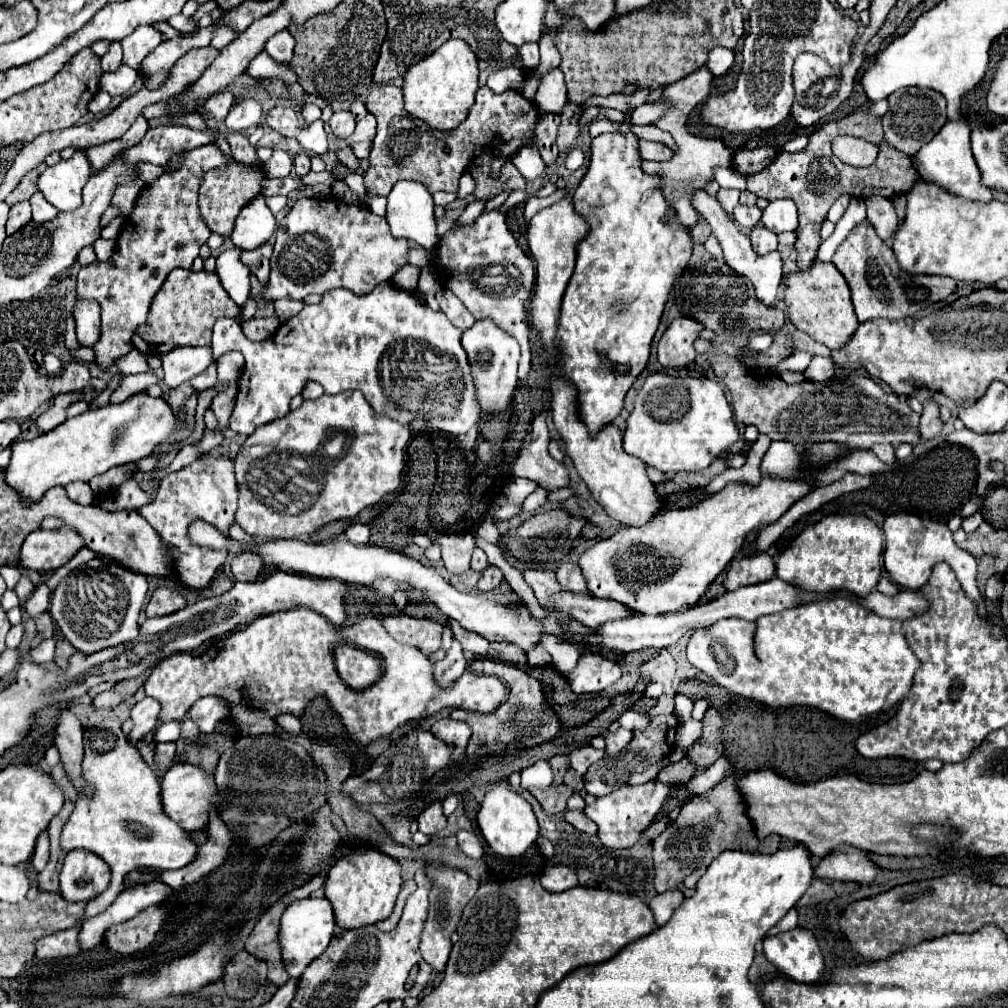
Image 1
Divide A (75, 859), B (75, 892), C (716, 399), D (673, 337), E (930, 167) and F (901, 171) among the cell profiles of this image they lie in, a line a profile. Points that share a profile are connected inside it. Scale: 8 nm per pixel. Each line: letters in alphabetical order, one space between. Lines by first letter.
A B
C
D
E
F

